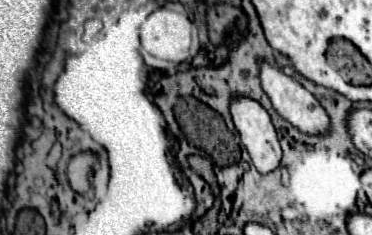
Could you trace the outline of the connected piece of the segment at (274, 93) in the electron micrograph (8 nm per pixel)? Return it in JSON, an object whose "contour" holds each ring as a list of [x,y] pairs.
{"contour":[[[260,59],[260,81],[262,81],[262,89],[264,93],[268,95],[268,99],[272,101],[272,107],[286,119],[290,121],[294,127],[298,127],[300,131],[304,133],[312,133],[312,135],[318,135],[318,133],[324,133],[328,129],[328,115],[326,111],[322,109],[322,105],[318,103],[318,99],[308,91],[304,89],[294,77],[282,73],[280,69],[276,69],[272,63],[268,63],[266,59]]]}

